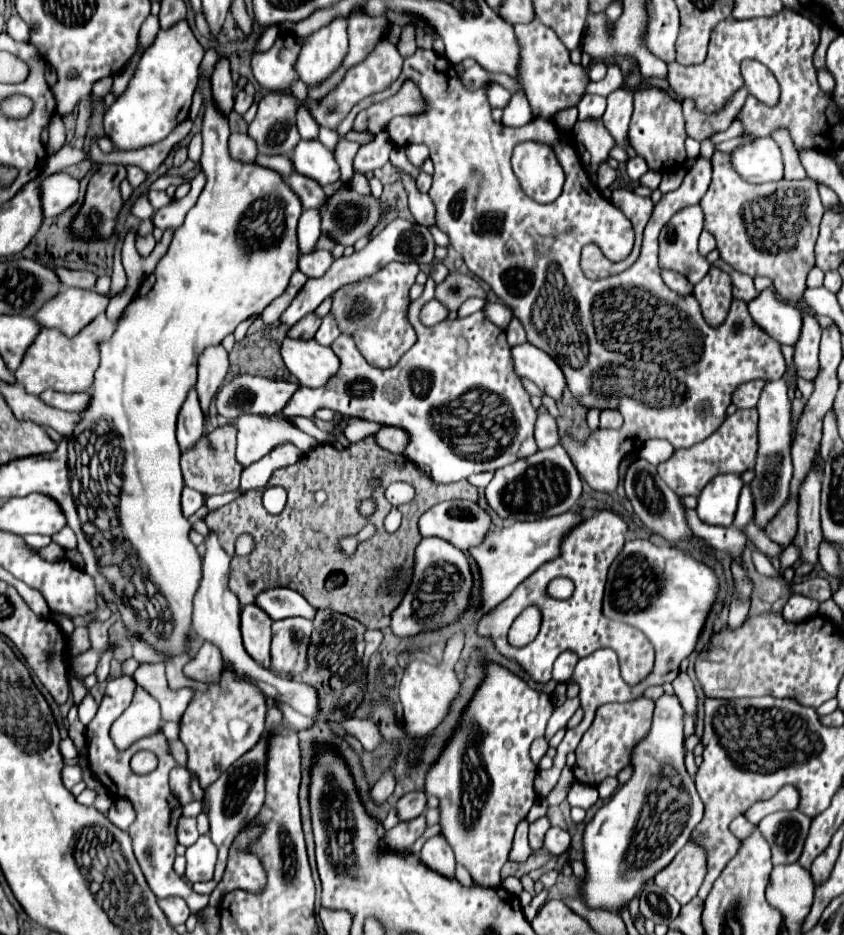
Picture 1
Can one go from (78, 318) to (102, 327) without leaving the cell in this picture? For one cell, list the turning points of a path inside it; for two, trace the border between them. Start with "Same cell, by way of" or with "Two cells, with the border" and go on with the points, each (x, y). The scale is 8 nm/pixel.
Two cells, with the border (42, 328), (57, 328), (57, 330), (61, 330), (68, 337), (73, 337), (85, 328), (87, 324), (96, 319), (98, 315), (106, 312)

